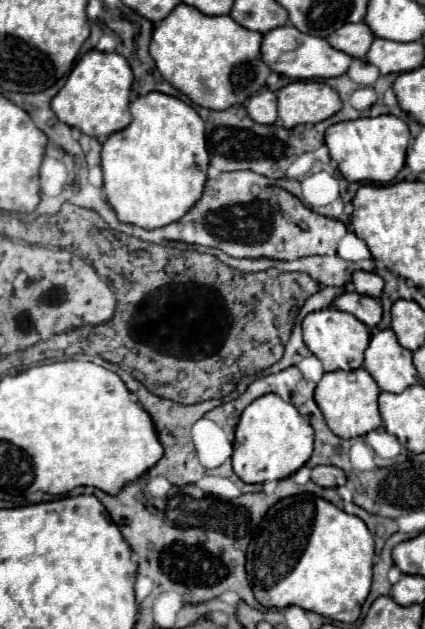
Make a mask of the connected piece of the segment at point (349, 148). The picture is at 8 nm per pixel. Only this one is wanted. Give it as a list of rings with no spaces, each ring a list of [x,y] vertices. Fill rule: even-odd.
[[[377,116],[377,118],[357,118],[349,122],[339,122],[327,128],[325,144],[329,156],[337,170],[347,182],[391,182],[399,170],[405,166],[405,152],[409,146],[409,128],[397,116]]]

